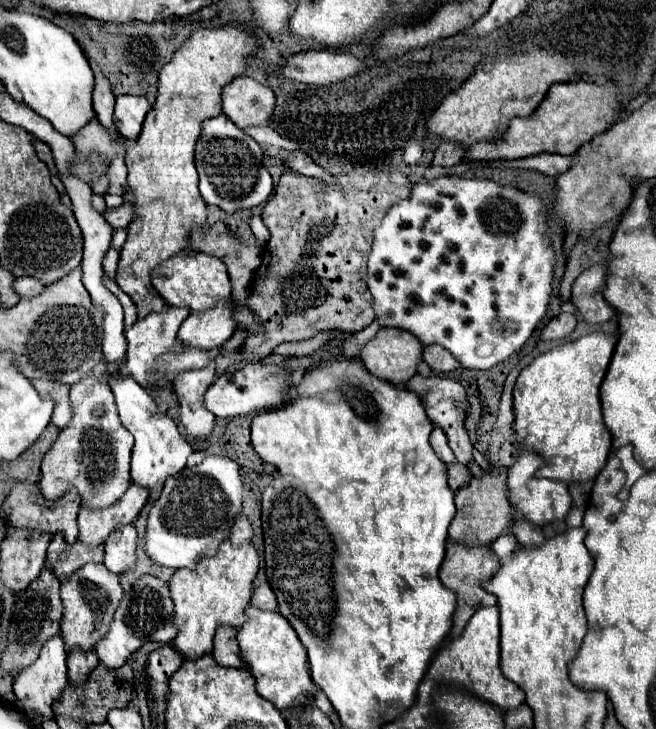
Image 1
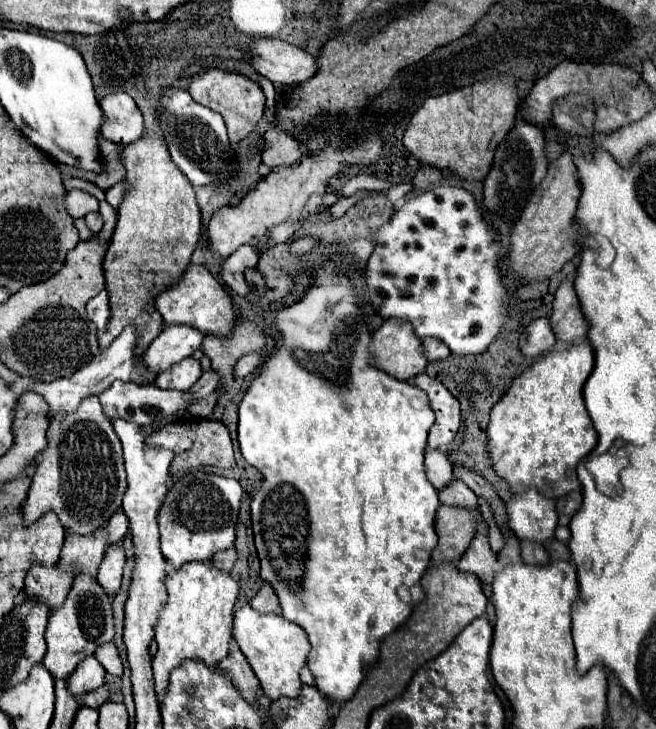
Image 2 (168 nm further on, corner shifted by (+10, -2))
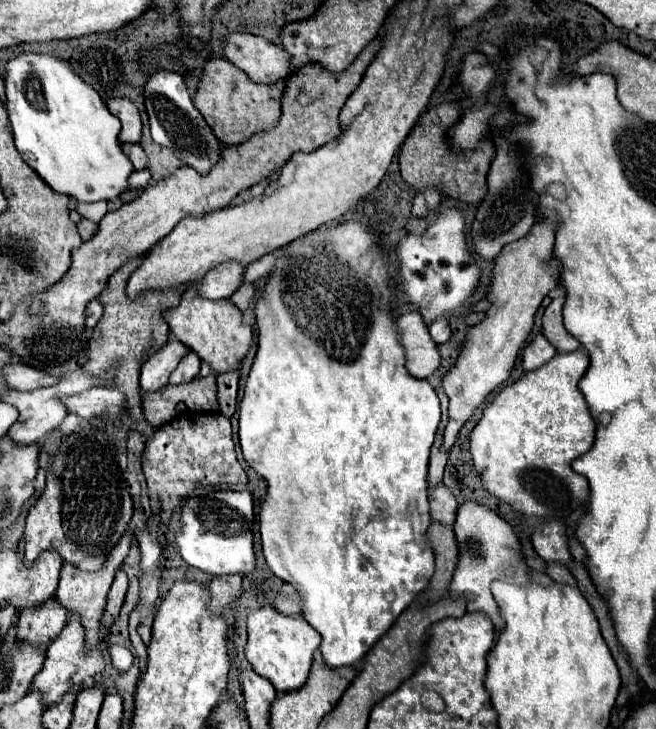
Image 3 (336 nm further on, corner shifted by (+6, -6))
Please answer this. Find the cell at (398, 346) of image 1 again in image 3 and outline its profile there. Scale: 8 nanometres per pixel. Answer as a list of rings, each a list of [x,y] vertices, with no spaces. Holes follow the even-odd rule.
[[[418,312],[402,314],[398,318],[398,330],[406,348],[406,370],[414,378],[428,378],[440,364],[440,352],[422,316]]]

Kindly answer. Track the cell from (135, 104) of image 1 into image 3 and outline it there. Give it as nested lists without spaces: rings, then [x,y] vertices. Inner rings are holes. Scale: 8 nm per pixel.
[[[112,98],[108,102],[108,108],[114,116],[120,118],[122,122],[122,132],[120,132],[120,140],[122,142],[140,142],[140,134],[142,134],[142,122],[140,122],[140,114],[134,108],[134,104],[128,98]]]

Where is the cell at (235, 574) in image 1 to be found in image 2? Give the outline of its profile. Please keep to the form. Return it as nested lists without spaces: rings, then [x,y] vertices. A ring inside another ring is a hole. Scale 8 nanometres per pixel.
[[[188,562],[176,572],[166,574],[168,600],[158,616],[154,634],[158,642],[158,652],[152,660],[154,684],[158,698],[168,686],[168,676],[184,660],[196,658],[216,668],[218,662],[228,654],[228,644],[232,640],[232,616],[238,598],[238,578],[230,572],[222,572],[212,566],[212,562]]]

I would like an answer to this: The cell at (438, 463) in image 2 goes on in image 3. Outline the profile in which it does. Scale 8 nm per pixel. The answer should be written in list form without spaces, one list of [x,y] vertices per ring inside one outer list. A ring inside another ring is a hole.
[[[438,484],[430,490],[430,516],[432,522],[442,522],[446,526],[454,526],[454,514],[458,512],[458,502],[454,494],[444,486]]]

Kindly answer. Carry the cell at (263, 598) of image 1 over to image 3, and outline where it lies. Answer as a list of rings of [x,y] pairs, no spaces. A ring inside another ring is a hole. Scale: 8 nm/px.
[[[284,584],[280,594],[274,600],[274,608],[278,608],[278,612],[288,614],[288,616],[300,616],[300,598],[298,592],[294,592],[294,586]]]

